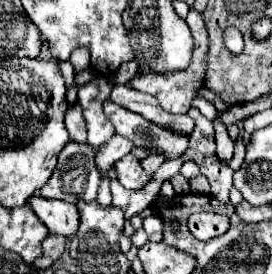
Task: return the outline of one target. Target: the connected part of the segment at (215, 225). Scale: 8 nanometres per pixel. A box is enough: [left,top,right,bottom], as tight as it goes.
[187,212,229,241]

